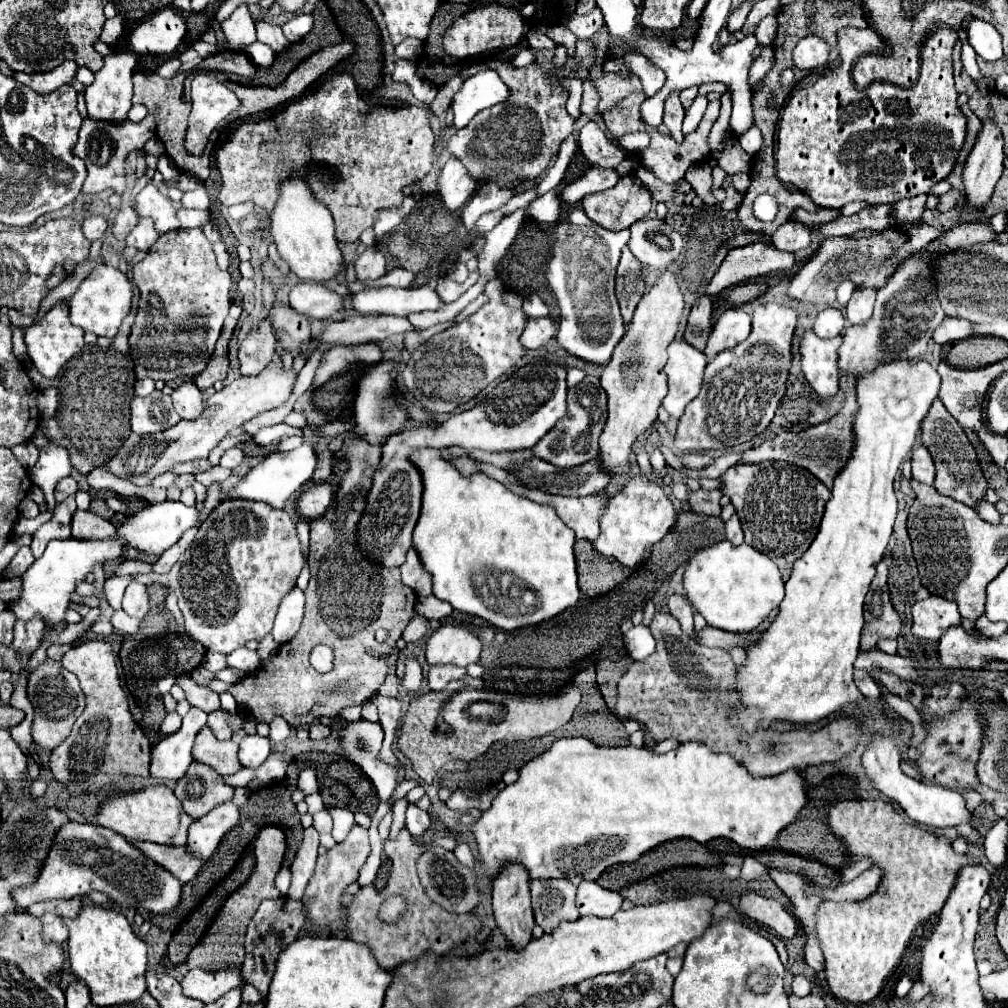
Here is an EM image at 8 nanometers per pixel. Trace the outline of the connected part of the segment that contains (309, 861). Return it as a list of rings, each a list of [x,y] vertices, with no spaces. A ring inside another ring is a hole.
[[[311,826],[305,830],[303,844],[299,846],[295,862],[291,866],[291,888],[287,892],[289,900],[301,900],[303,898],[305,886],[307,886],[307,882],[315,870],[317,848],[319,848],[319,832]]]

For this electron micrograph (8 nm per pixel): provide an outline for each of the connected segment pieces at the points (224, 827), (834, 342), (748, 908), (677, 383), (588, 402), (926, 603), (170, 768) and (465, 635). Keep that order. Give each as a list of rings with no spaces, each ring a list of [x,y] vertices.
[[[229,800],[215,806],[207,816],[195,820],[189,830],[187,846],[193,854],[209,858],[219,846],[221,838],[239,822],[239,808]]]
[[[805,330],[801,338],[801,356],[803,356],[803,374],[811,388],[821,398],[831,398],[839,392],[839,346],[843,336],[821,340],[813,330]]]
[[[747,892],[741,896],[739,902],[741,914],[749,916],[751,920],[757,920],[759,924],[765,924],[773,928],[783,938],[795,938],[799,934],[799,924],[791,912],[787,912],[777,900],[759,896],[755,892]]]
[[[675,338],[667,352],[669,360],[663,370],[669,378],[669,394],[665,396],[661,406],[669,412],[669,416],[679,420],[683,416],[685,406],[701,390],[707,358],[703,352],[695,350],[681,338]]]
[[[585,376],[583,382],[569,388],[567,394],[567,418],[555,426],[555,430],[547,432],[535,446],[533,452],[537,458],[547,460],[555,466],[571,468],[579,466],[591,458],[599,456],[599,438],[603,432],[603,426],[607,422],[607,394],[599,384],[597,376]]]
[[[929,596],[925,600],[919,600],[911,606],[913,614],[913,636],[927,638],[927,640],[939,640],[943,630],[951,624],[959,624],[961,616],[955,606],[955,602],[939,596]]]
[[[191,706],[187,716],[183,718],[183,726],[175,732],[165,736],[159,744],[153,746],[151,752],[151,776],[161,780],[179,780],[187,772],[189,764],[193,762],[191,748],[195,734],[207,722],[207,714],[201,708]]]
[[[441,626],[427,640],[427,662],[435,664],[455,664],[467,668],[475,664],[481,654],[481,640],[461,626]]]

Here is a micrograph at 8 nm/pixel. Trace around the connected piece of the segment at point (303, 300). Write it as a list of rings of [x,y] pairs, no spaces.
[[[297,282],[289,292],[289,304],[295,312],[305,314],[309,318],[329,318],[343,310],[345,298],[327,286],[311,284],[309,282]]]

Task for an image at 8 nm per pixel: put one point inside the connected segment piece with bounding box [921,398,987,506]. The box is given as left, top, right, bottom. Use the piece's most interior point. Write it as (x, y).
(958, 476)

